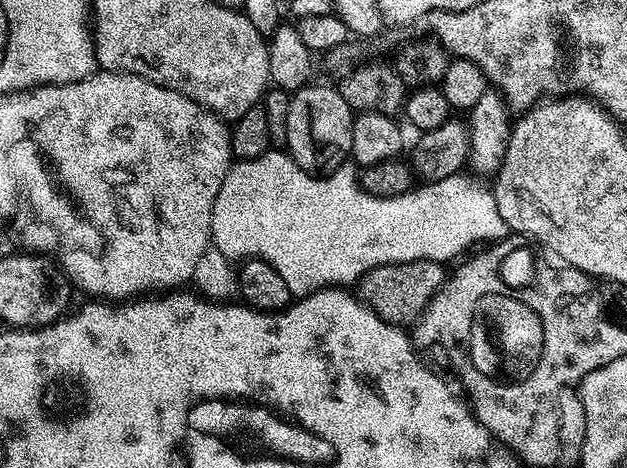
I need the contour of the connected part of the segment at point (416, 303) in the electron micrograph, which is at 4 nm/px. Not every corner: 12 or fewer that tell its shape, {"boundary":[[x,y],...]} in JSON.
{"boundary":[[439,260],[383,264],[358,281],[378,318],[412,326],[446,279]]}

